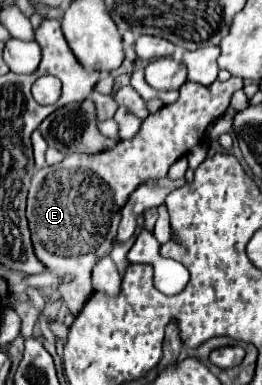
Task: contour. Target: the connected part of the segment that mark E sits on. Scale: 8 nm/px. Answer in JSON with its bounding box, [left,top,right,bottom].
[26,77,242,315]

